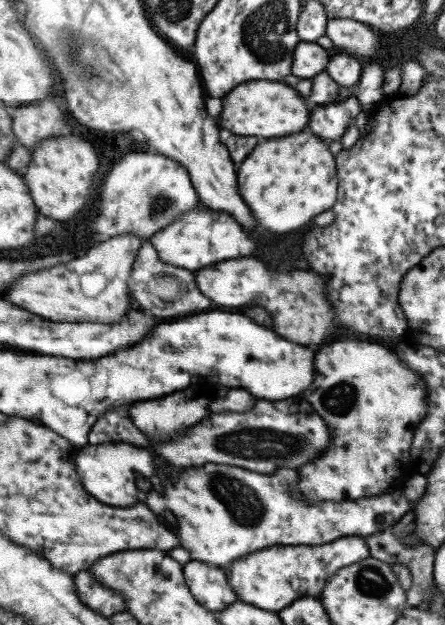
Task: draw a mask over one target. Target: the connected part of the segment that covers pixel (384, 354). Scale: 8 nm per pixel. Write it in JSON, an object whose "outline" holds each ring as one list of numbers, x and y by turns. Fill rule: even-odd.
{"outline":[[333,342,329,346,323,346,321,350,317,350,315,356,315,382,303,393,308,403,313,409,319,413,327,421,327,425,333,433,334,439,326,454,319,456,317,460,305,464,299,468,299,484,296,490,293,490,293,496,303,497,303,501,309,500,309,503,319,503,323,501,353,501,371,496,379,496,389,491,389,488,401,482,401,474,405,468,415,464,412,449,414,448,415,432,418,430,421,420,425,420,427,412,429,412,429,388,425,378,413,370,405,360,401,360,393,350,379,346,379,344,371,344,371,342]]}

